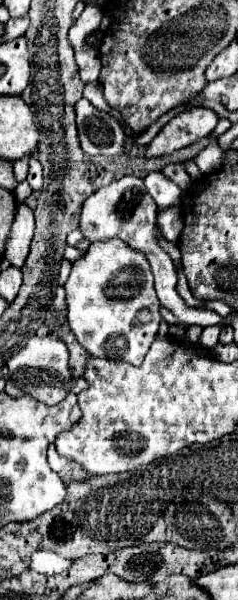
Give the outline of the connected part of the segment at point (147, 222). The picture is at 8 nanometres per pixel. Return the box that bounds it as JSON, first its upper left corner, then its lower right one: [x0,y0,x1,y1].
[79,176,221,328]

